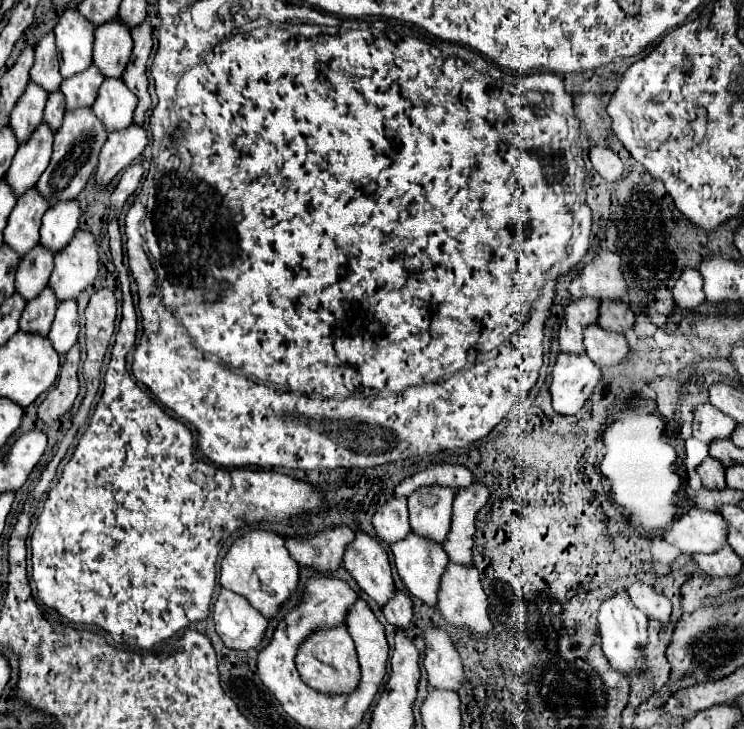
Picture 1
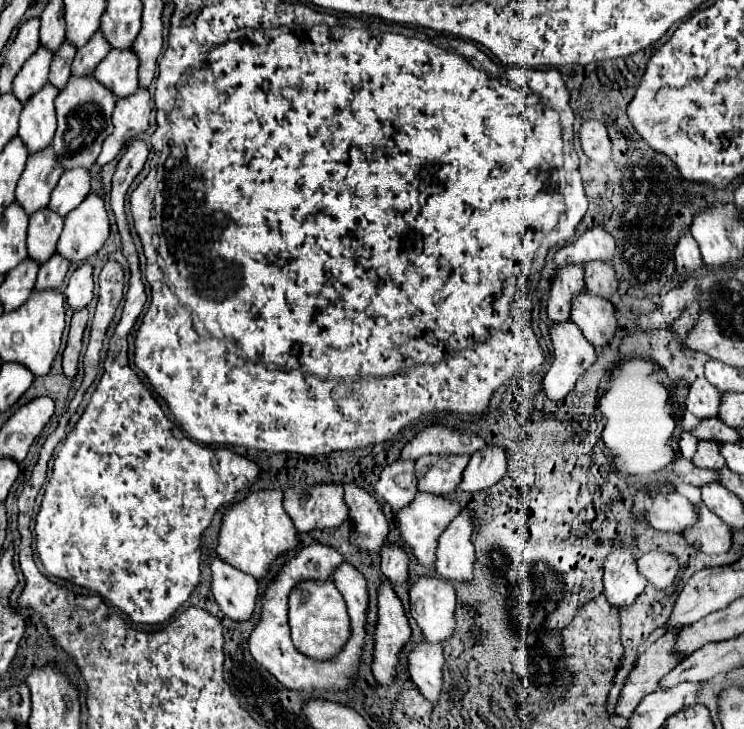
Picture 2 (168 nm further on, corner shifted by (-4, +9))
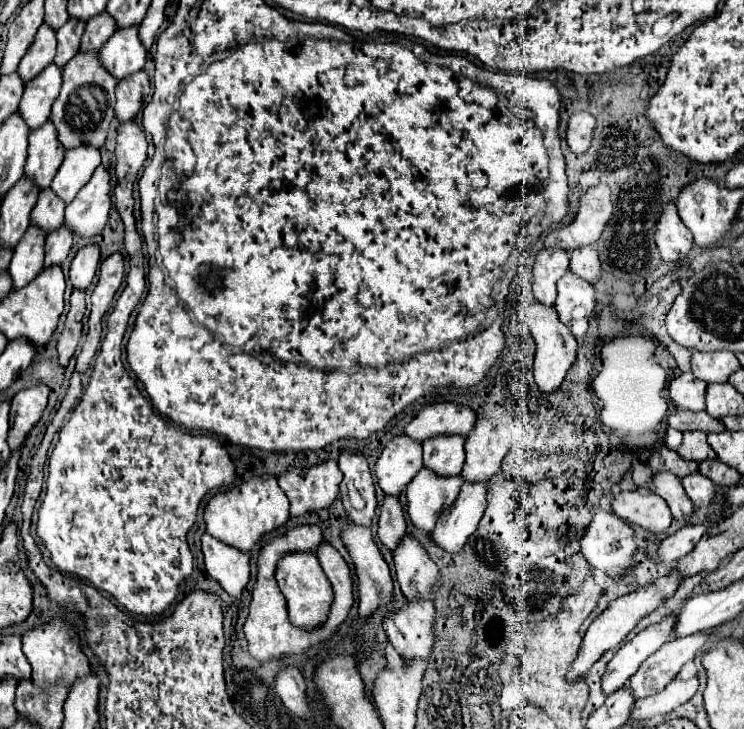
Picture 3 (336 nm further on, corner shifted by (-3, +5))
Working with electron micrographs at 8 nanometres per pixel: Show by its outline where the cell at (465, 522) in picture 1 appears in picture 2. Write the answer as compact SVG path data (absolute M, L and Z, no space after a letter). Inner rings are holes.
M487 445L485 449L481 449L471 457L469 465L463 471L459 489L465 493L477 493L489 489L505 475L505 471L507 471L505 453L497 447Z

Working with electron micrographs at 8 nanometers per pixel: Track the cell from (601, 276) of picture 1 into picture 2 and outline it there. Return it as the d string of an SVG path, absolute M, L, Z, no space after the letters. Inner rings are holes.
M593 227L567 247L559 249L555 253L555 263L557 267L585 265L587 261L609 263L613 253L615 253L615 239L603 227Z

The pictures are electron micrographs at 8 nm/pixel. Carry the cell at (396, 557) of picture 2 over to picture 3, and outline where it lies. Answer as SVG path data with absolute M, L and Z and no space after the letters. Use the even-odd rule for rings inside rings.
M384 495L380 505L380 521L378 521L378 539L394 551L402 535L406 533L406 517L402 511L402 503L398 497Z

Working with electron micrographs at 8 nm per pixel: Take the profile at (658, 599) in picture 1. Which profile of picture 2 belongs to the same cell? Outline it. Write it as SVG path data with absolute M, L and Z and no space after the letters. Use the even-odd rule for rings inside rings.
M649 551L641 559L637 559L639 575L643 575L655 589L665 591L673 585L675 575L679 571L677 559L663 551Z

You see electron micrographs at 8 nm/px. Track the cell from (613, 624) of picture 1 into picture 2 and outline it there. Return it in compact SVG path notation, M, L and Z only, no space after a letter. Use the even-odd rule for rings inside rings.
M613 549L605 559L605 595L617 611L631 607L643 593L647 581L639 575L629 549Z

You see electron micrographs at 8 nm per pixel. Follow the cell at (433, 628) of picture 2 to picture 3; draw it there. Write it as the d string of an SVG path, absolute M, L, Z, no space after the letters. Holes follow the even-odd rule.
M404 533L404 539L394 549L396 577L400 581L402 593L408 599L426 597L434 601L434 585L438 585L440 571L430 559L428 551L418 543L412 533Z

